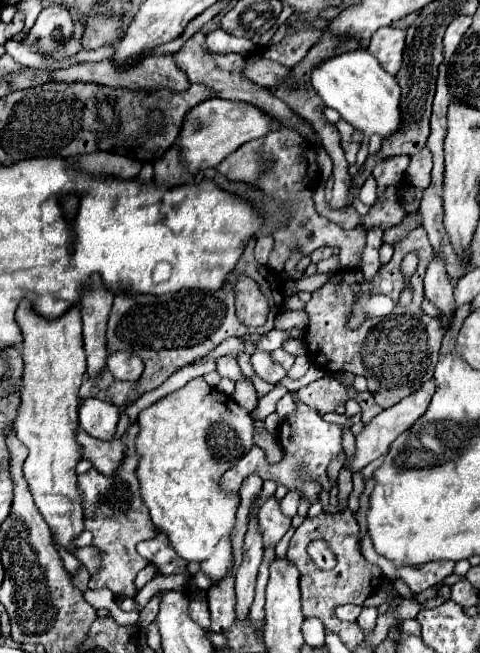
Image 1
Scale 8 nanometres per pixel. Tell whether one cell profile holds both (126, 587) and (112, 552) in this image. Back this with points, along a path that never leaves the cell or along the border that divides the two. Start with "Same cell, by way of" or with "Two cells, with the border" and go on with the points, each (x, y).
Same cell, by way of (122, 570)

